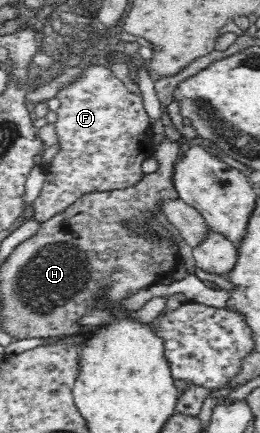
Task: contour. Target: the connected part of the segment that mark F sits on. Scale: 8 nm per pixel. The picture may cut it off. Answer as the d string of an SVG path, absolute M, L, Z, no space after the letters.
M90 65L69 86L56 95L60 101L57 108L56 133L60 148L50 163L39 196L34 200L33 219L44 223L55 214L61 213L82 194L122 190L133 187L146 175L141 169L142 163L154 151L151 139L151 121L143 105L143 97L128 92L126 86L115 76L112 69L101 65Z

